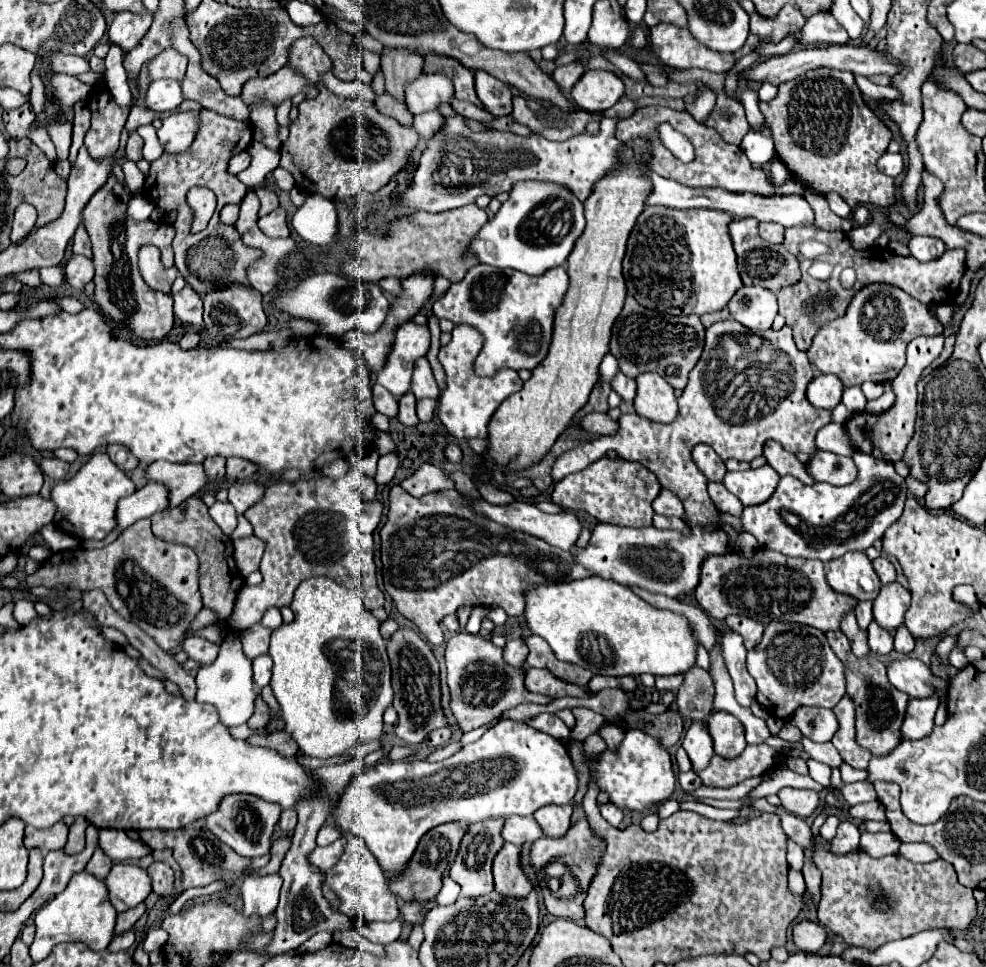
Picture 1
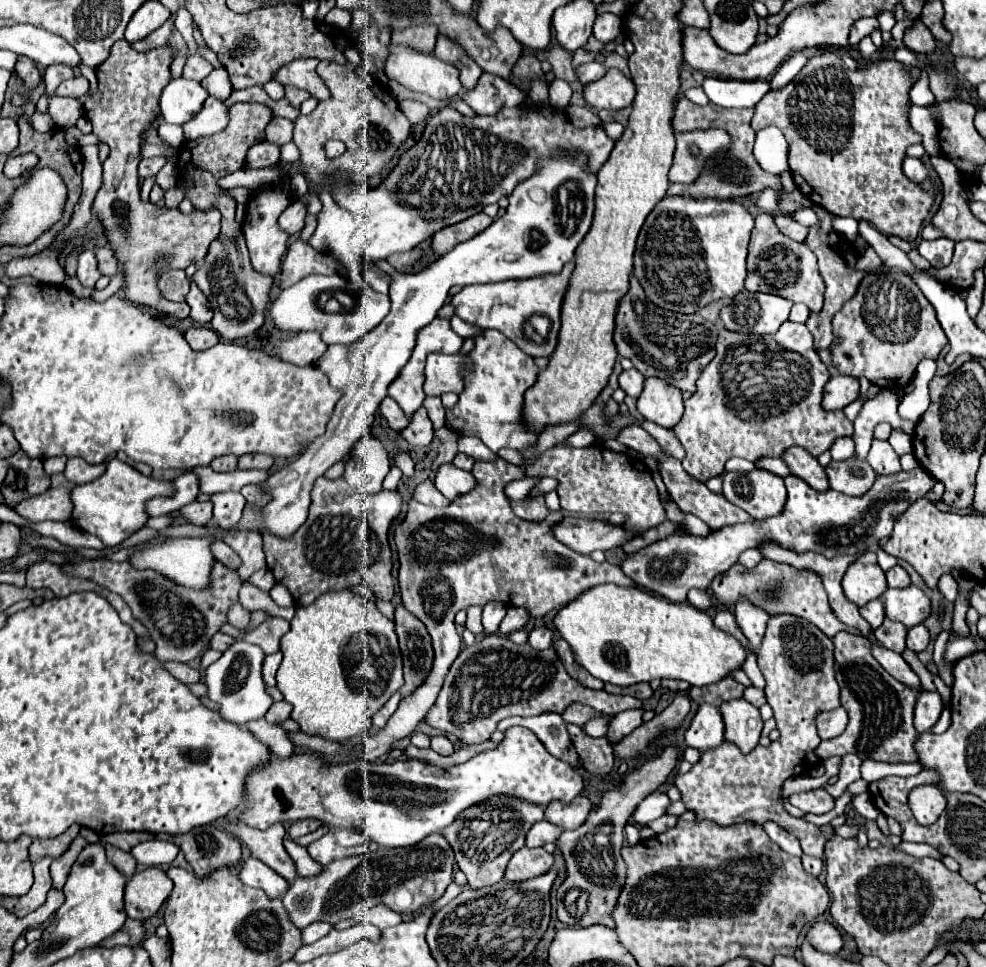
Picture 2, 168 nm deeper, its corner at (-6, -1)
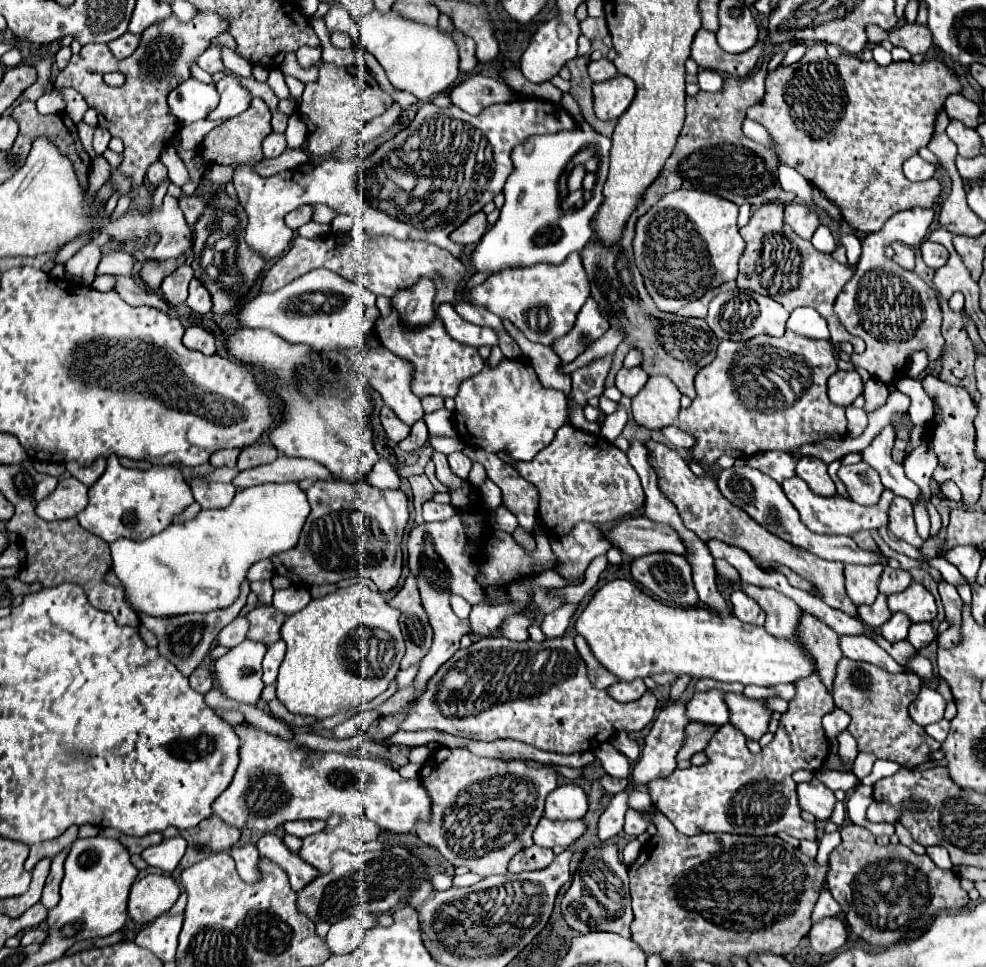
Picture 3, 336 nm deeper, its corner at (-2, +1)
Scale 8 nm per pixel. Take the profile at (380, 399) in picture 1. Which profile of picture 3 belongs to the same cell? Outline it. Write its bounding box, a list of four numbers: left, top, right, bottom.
[380,407,410,443]

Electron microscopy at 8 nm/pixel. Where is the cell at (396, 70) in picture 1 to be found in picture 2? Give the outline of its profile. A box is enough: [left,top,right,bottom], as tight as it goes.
[392,25,438,53]

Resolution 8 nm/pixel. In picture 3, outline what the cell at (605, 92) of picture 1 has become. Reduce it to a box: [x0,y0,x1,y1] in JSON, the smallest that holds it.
[592,75,636,121]

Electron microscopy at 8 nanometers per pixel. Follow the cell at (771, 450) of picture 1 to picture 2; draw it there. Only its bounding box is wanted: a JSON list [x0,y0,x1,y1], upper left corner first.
[782,447,828,491]

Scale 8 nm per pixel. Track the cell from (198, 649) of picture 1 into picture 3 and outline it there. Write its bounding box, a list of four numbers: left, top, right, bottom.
[218,615,248,647]

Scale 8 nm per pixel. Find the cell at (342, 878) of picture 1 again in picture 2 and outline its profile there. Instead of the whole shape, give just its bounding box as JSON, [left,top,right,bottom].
[362,905,402,929]

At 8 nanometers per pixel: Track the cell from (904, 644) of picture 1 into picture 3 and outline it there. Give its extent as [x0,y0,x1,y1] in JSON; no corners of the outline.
[908,623,936,651]

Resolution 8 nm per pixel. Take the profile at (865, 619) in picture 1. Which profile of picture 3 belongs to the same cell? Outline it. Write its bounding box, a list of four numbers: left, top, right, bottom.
[858,593,892,627]

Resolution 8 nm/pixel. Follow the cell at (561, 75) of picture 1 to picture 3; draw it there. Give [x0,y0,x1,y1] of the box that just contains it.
[588,59,618,81]

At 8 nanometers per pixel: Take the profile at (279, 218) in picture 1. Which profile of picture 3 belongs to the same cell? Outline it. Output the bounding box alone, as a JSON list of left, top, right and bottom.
[284,205,314,231]

